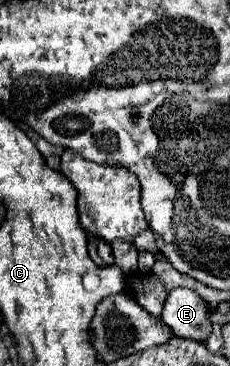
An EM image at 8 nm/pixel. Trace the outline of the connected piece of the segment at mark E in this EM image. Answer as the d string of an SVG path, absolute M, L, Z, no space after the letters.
M188 288L172 290L166 298L162 322L180 338L206 342L212 334L212 318L208 304Z

